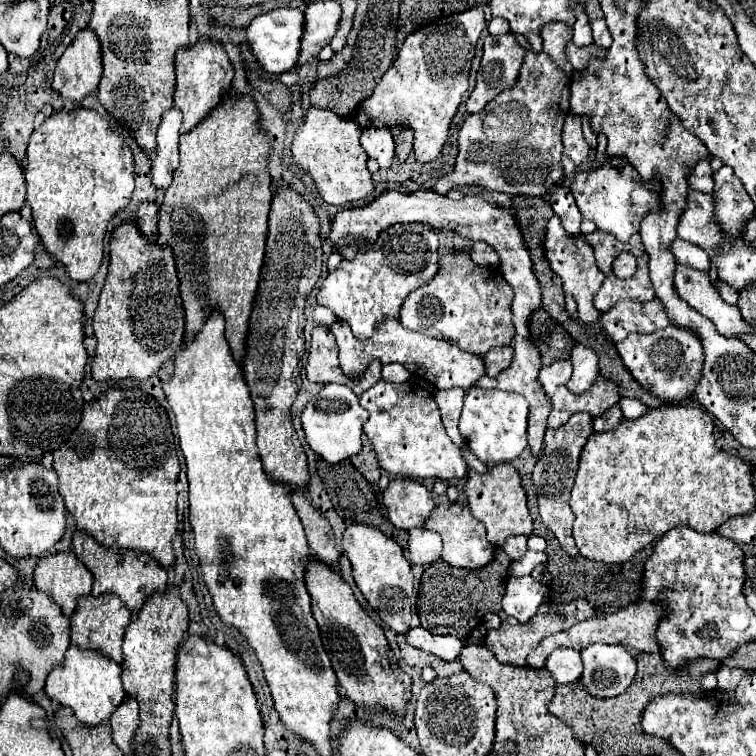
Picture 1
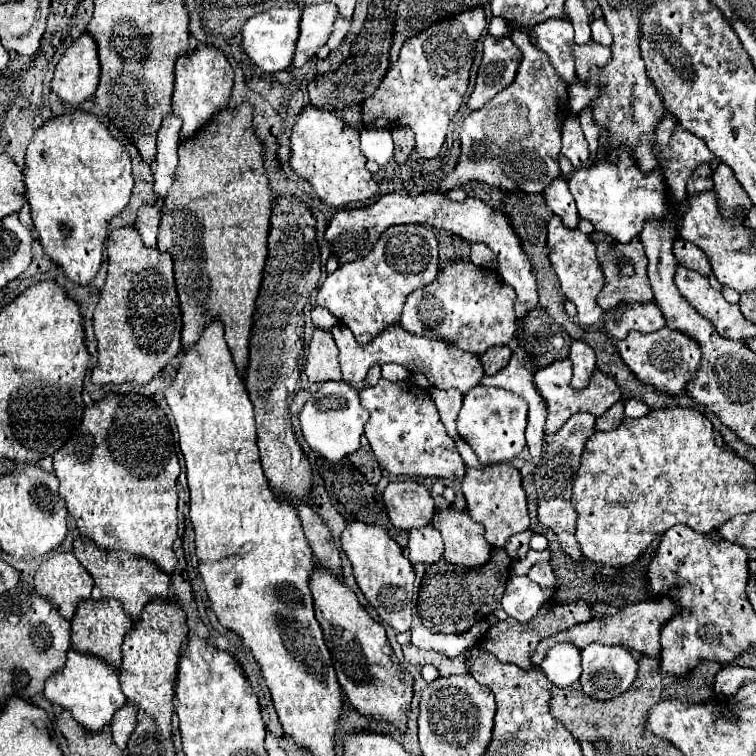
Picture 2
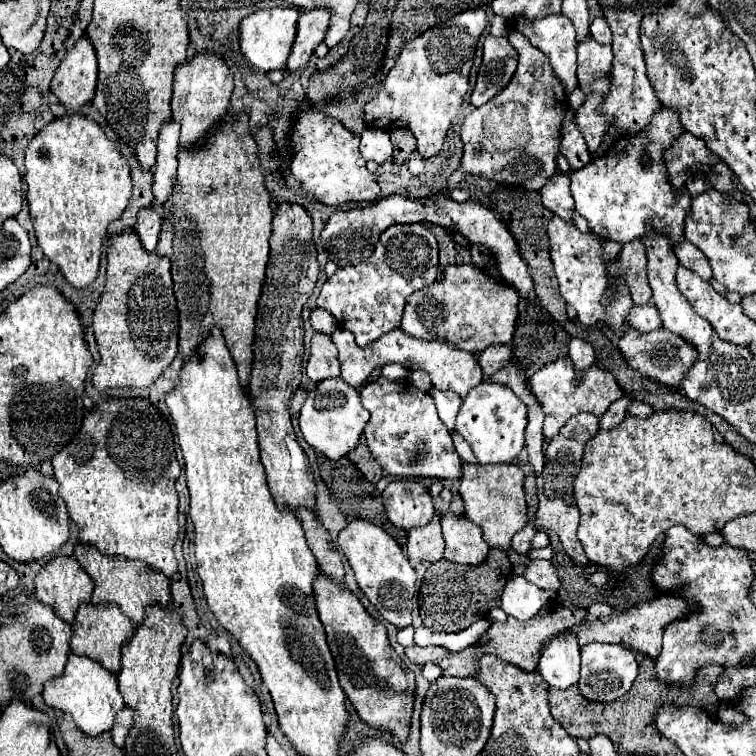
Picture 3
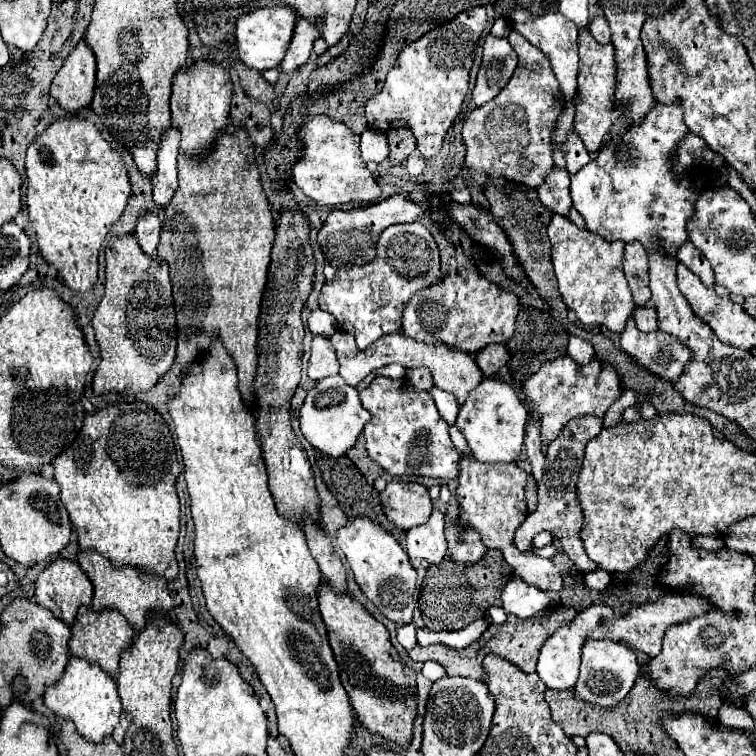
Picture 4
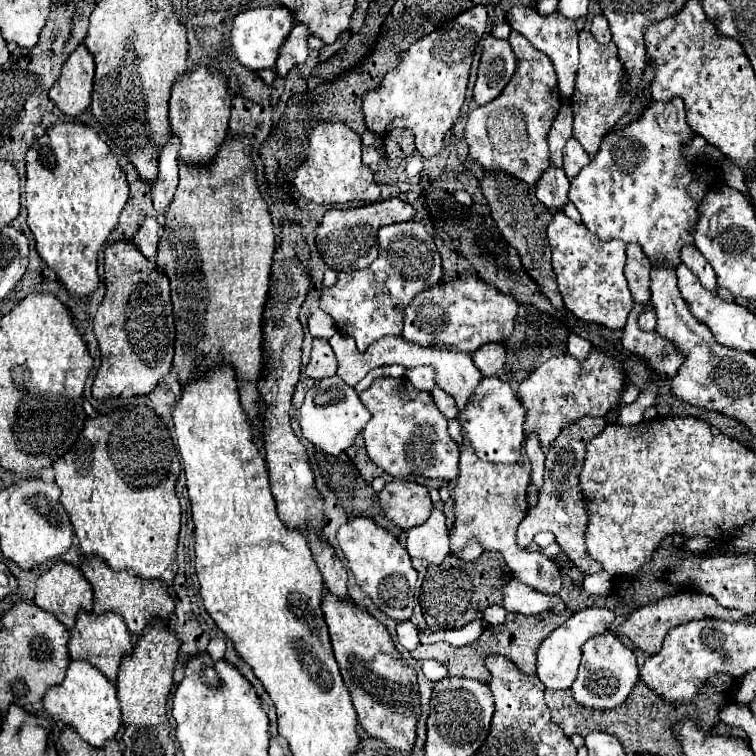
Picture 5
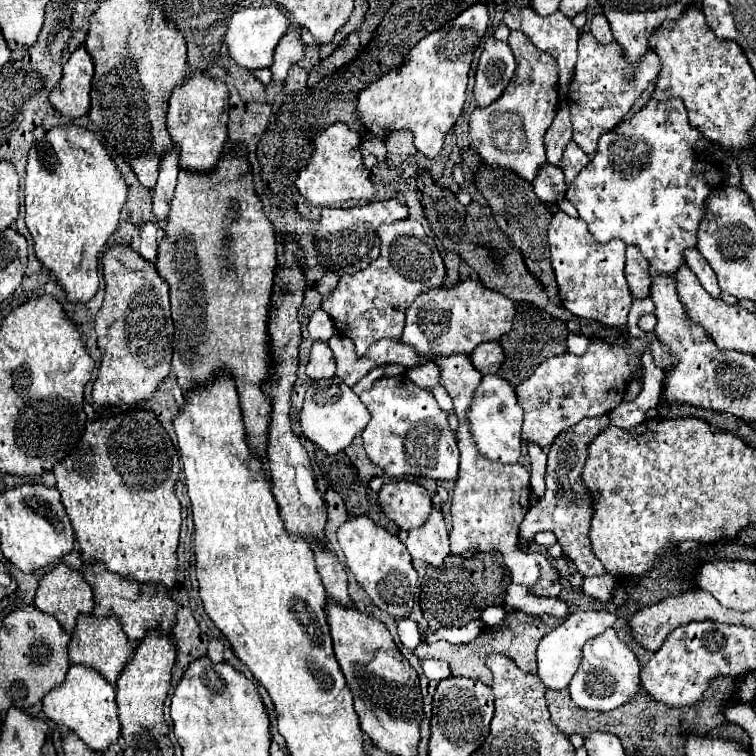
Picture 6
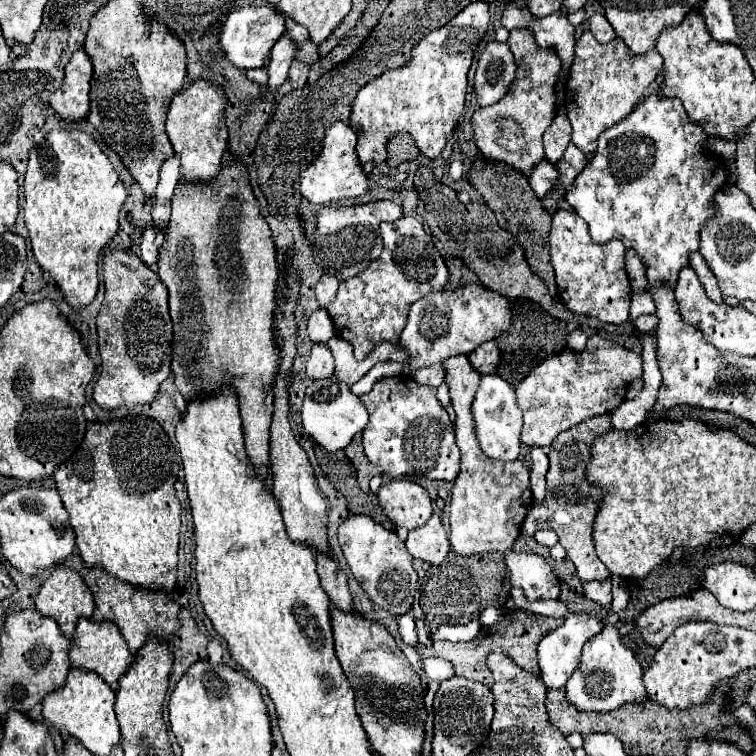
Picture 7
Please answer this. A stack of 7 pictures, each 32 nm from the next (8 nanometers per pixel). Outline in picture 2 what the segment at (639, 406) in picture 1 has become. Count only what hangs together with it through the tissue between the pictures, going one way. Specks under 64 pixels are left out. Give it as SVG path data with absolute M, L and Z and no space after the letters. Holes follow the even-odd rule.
M624 398L624 414L628 418L642 418L648 412L650 412L650 408L644 402L640 402L636 398Z

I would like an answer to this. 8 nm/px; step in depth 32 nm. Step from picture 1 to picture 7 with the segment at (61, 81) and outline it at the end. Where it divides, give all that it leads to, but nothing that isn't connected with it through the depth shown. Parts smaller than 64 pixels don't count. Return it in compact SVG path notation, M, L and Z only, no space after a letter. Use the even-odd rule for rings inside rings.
M80 48L72 54L70 62L64 68L64 84L50 96L50 106L66 122L78 122L88 116L90 108L90 80L92 80L92 62L88 54Z

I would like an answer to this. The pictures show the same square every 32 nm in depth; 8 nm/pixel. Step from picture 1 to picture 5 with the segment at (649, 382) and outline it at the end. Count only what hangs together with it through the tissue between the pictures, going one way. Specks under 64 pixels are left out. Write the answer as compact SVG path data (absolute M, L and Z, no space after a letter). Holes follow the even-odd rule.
M650 301L646 304L634 304L624 328L622 348L636 354L654 372L662 374L664 378L670 378L670 376L676 376L676 370L680 368L680 364L684 364L684 356L680 356L680 352L676 352L676 344L668 344L664 336L656 336L656 332L642 332L638 328L638 314L651 309L653 307Z

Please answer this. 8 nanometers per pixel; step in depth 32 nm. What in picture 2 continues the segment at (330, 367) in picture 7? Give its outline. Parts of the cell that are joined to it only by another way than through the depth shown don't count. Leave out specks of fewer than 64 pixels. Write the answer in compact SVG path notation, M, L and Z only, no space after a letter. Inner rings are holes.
M314 330L308 362L306 362L306 376L310 382L328 382L328 380L342 380L340 366L338 366L338 348L332 340L330 332Z

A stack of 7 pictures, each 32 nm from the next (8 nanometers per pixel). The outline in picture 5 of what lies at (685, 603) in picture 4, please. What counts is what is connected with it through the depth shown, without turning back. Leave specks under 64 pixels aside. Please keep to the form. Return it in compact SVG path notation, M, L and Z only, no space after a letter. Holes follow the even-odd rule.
M680 592L680 594L674 594L674 596L660 598L656 604L648 604L648 606L642 606L638 610L634 610L620 626L616 626L616 628L610 626L610 630L614 632L614 636L630 638L636 644L638 650L654 656L654 654L660 652L660 644L662 644L662 640L664 640L664 636L670 628L686 624L694 618L704 618L704 616L714 616L714 618L720 618L720 620L740 620L742 612L726 610L720 604L716 604L716 600L712 596L704 596L700 592Z

